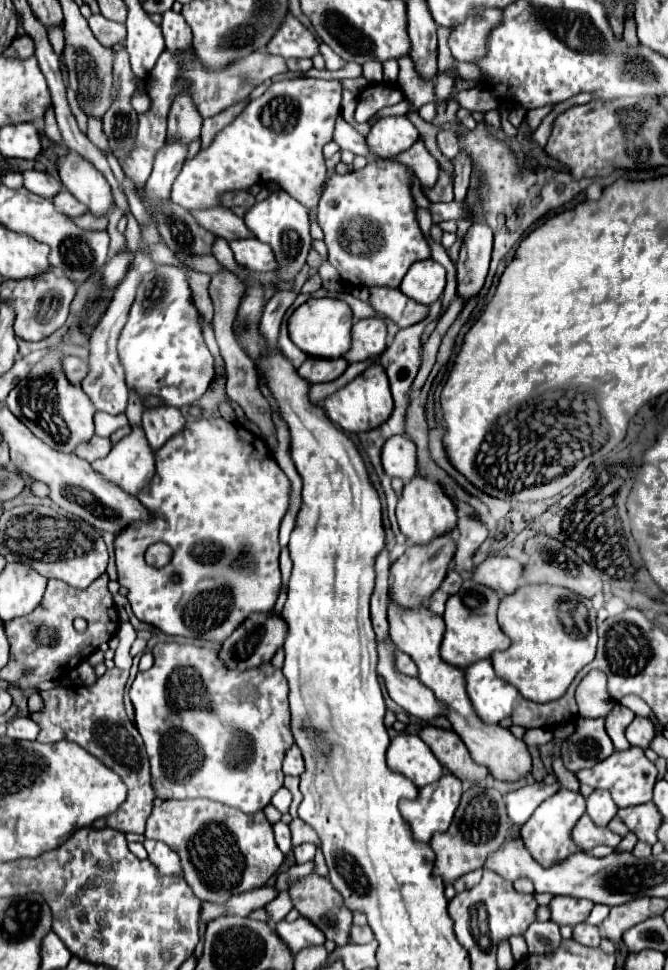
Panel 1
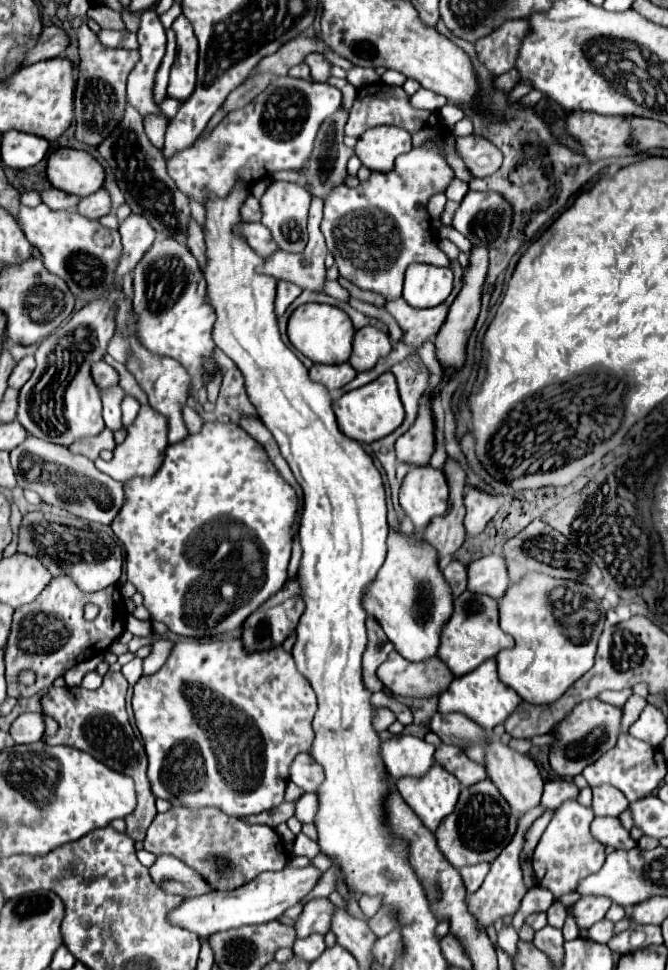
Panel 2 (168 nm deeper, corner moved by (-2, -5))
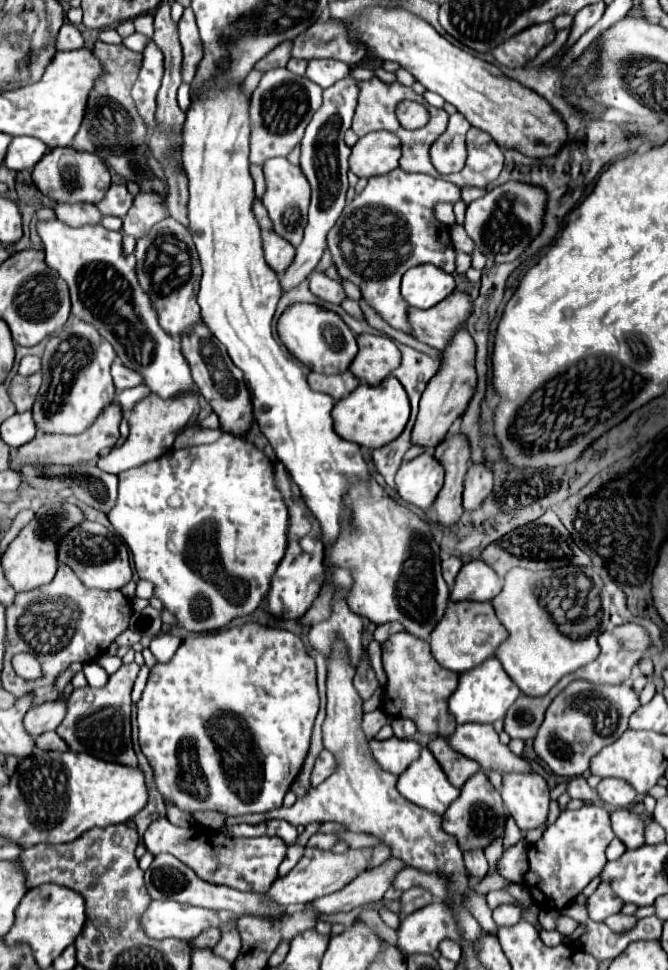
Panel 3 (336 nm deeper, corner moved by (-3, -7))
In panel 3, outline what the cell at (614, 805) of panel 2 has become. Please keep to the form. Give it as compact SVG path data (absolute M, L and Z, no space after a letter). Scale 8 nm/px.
M602 779L596 787L598 799L610 807L624 809L630 807L636 801L634 789L628 783L622 783L620 779Z

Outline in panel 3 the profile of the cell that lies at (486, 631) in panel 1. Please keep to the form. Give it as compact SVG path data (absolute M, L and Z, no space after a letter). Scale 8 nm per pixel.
M450 601L450 607L446 609L446 615L442 621L434 627L430 647L434 659L456 673L468 671L484 663L486 659L494 657L494 651L508 639L508 631L504 625L498 621L494 607L490 601L480 603L480 601Z

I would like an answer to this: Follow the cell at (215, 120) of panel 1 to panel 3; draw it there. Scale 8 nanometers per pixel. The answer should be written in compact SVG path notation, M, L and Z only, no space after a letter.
M282 43L274 51L270 51L270 55L260 59L256 63L256 69L258 71L270 71L270 69L276 69L276 67L286 67L288 59L290 59L290 43Z

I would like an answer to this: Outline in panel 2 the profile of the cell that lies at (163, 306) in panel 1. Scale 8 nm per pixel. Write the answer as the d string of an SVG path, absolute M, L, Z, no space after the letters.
M171 237L155 239L133 271L133 287L133 307L139 315L137 333L141 343L151 353L181 361L193 379L191 395L197 393L203 385L203 359L213 355L215 349L211 339L215 311L205 301L205 277L197 259L189 253L187 245L181 245Z

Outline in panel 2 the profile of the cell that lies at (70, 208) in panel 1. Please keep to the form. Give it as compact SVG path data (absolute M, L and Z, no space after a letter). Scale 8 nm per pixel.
M101 187L97 193L83 197L77 211L89 219L101 219L103 215L111 213L111 195L105 187Z

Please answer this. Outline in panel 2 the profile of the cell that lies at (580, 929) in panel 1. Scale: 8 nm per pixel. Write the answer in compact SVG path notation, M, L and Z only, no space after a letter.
M601 919L599 923L595 923L595 925L589 929L589 939L595 941L595 943L607 943L607 941L613 937L613 927L615 927L613 921Z

